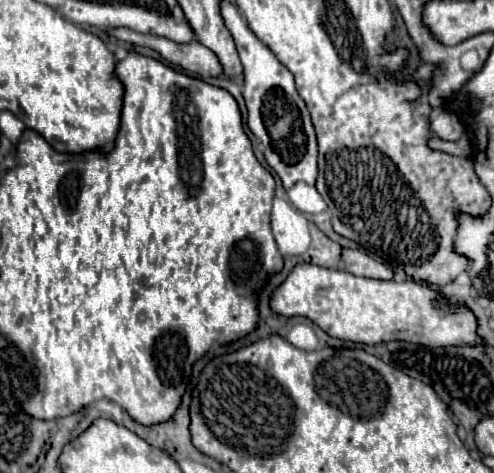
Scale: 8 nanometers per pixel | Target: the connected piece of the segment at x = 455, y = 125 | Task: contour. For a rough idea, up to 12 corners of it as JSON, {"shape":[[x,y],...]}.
{"shape":[[448,109],[428,115],[432,133],[458,141],[464,133],[458,117]]}

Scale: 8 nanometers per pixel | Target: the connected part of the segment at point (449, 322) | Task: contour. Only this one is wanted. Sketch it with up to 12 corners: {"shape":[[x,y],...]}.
{"shape":[[298,263],[270,309],[330,337],[474,345],[470,309],[414,281]]}

